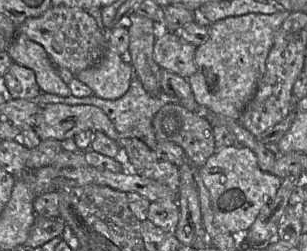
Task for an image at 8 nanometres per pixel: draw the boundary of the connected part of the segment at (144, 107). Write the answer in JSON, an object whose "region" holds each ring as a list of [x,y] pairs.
{"region":[[[133,76],[127,92],[115,100],[102,99],[94,94],[88,97],[61,97],[44,92],[37,98],[40,106],[49,103],[96,106],[108,116],[119,135],[137,125],[152,125],[154,115],[169,102],[163,91],[158,96],[150,95],[136,76]]]}

